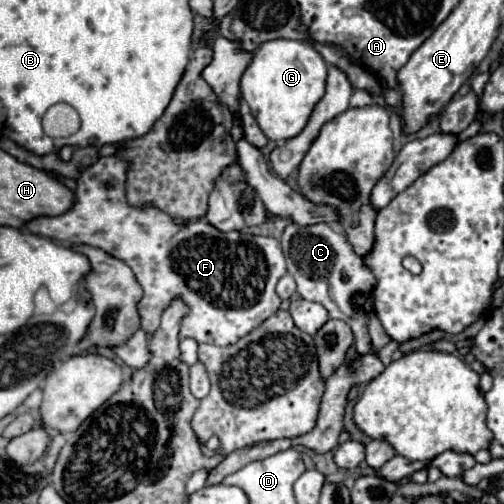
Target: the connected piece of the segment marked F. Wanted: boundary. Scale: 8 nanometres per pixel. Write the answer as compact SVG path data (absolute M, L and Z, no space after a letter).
M102 157L98 159L92 167L86 167L78 179L78 189L76 189L76 203L74 207L64 213L64 215L58 215L58 217L40 217L40 219L32 219L30 223L26 223L26 231L34 233L34 235L42 235L42 237L48 237L48 239L54 239L58 243L64 243L64 245L90 245L90 247L98 247L102 251L106 251L108 255L124 261L136 275L136 281L140 283L144 295L138 303L138 313L140 313L140 327L146 331L146 333L154 333L156 327L160 325L160 315L166 307L172 305L172 301L176 299L182 299L188 307L190 307L190 313L184 315L182 323L180 323L180 339L186 339L186 337L192 337L196 339L198 343L214 343L214 345L232 345L236 343L238 339L242 339L246 333L250 333L252 329L256 329L260 323L264 323L270 315L274 315L280 305L282 305L282 299L278 297L276 293L276 283L280 281L280 277L286 273L286 261L284 261L284 255L280 251L280 243L274 239L274 237L264 237L264 235L250 235L250 233L242 233L242 231L230 231L230 233L224 233L220 229L216 229L214 225L210 225L206 219L202 221L190 221L186 225L176 225L168 215L164 215L160 209L136 209L136 207L130 207L126 203L126 191L124 191L124 181L126 181L126 163L118 157Z

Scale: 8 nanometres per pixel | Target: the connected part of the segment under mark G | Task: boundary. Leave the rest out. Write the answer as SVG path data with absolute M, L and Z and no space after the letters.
M274 39L274 41L262 43L254 51L254 57L240 81L240 97L248 103L254 119L258 121L260 129L270 141L286 141L296 137L306 127L306 121L314 105L324 95L324 85L326 85L326 61L310 43L294 41L294 39Z

